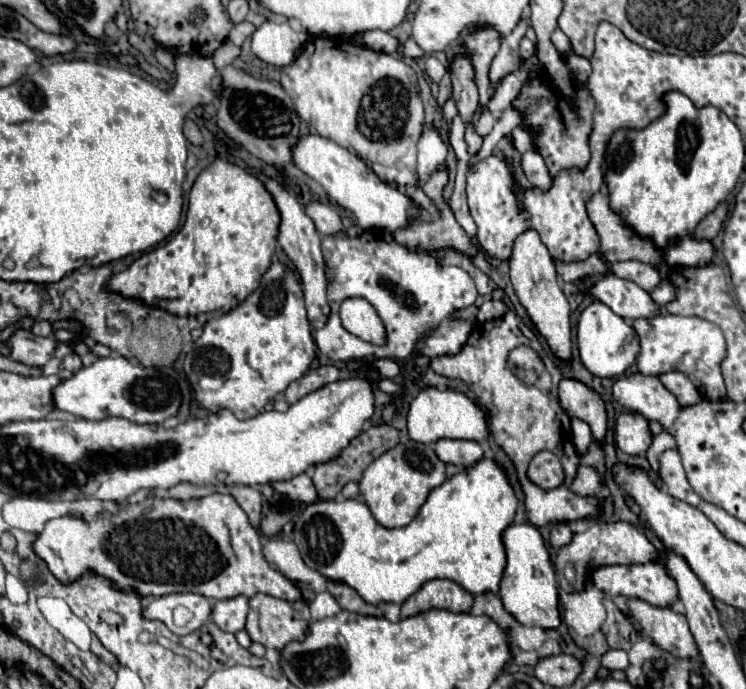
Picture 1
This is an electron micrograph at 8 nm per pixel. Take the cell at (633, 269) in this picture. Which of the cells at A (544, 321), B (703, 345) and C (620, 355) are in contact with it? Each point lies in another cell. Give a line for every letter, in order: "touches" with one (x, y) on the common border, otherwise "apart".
A: apart
B: apart
C: apart

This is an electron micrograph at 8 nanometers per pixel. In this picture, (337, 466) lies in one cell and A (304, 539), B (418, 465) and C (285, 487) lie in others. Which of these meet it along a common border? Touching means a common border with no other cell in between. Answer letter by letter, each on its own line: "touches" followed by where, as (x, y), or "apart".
A: touches (327, 499)
B: touches (375, 459)
C: touches (314, 485)

